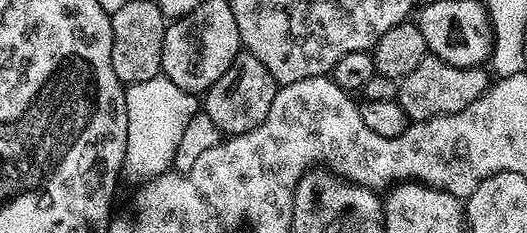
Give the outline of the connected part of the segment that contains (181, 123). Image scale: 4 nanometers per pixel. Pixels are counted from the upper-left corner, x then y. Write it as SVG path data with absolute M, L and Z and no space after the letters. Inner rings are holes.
M164 76L152 80L131 82L125 87L128 108L128 144L122 161L122 174L133 184L148 182L167 173L173 167L176 147L182 133L200 112L200 102L195 95L176 88L172 80Z

